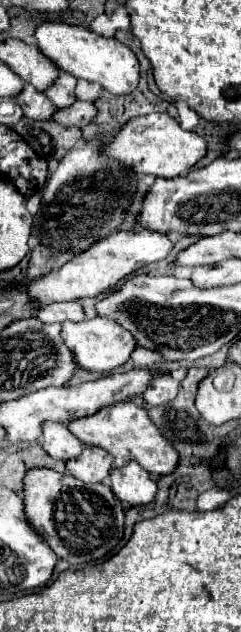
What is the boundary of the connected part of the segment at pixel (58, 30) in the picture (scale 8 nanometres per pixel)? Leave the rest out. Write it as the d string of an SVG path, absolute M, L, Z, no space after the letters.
M43 22L35 30L37 44L45 56L49 56L57 68L63 72L87 80L87 82L97 82L101 88L115 96L125 96L131 94L137 88L139 82L139 60L135 54L121 44L115 38L103 38L95 34L89 28L83 26L69 26L61 22Z

